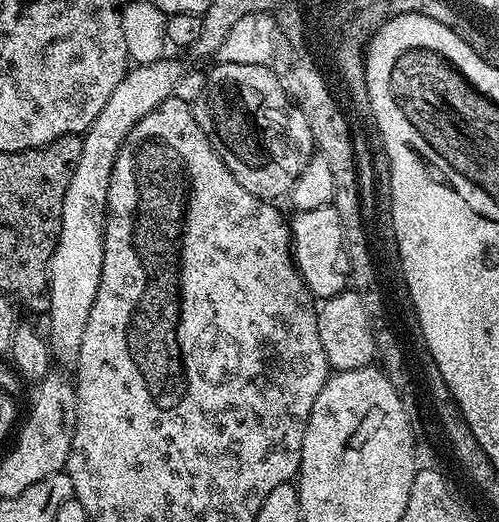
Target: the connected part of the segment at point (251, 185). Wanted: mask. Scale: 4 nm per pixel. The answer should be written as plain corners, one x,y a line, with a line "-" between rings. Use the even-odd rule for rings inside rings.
214,64
206,74
204,92
200,92
192,109
196,124
200,124
220,160
257,198
285,199
296,184
296,176
315,157
310,130
299,109
290,109
288,96
269,65

